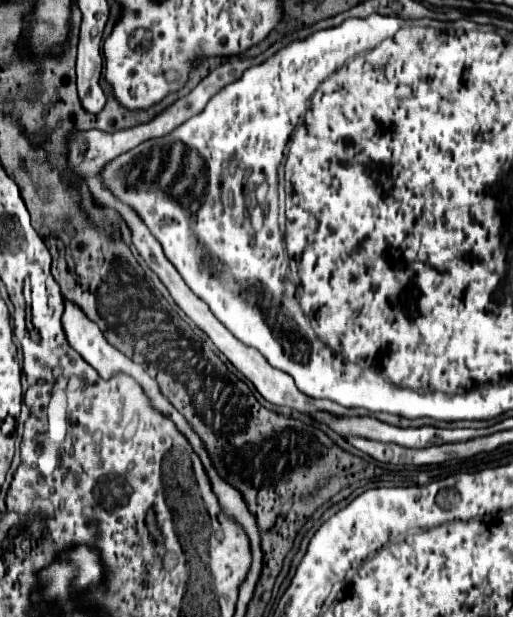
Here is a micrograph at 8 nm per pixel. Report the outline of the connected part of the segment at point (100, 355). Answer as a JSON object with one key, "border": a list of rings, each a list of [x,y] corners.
{"border":[[[64,303],[64,315],[62,315],[62,325],[64,325],[64,331],[66,331],[66,337],[68,337],[68,343],[100,373],[100,377],[104,377],[104,379],[110,379],[110,375],[114,375],[114,373],[128,373],[128,375],[132,375],[140,385],[142,385],[142,389],[146,391],[146,395],[150,397],[150,401],[154,403],[154,407],[156,409],[160,409],[162,413],[168,413],[170,417],[172,417],[172,421],[174,423],[178,423],[178,429],[186,435],[186,433],[192,433],[194,429],[190,427],[190,423],[186,423],[186,417],[180,413],[180,411],[176,411],[174,409],[174,405],[162,395],[162,391],[158,391],[158,383],[140,367],[140,365],[136,365],[130,357],[126,357],[124,353],[120,353],[116,347],[112,347],[108,341],[106,341],[106,337],[102,335],[102,331],[98,329],[98,325],[94,323],[94,321],[90,321],[90,319],[86,319],[86,313],[82,313],[82,309],[80,307],[74,307],[72,303]]]}

